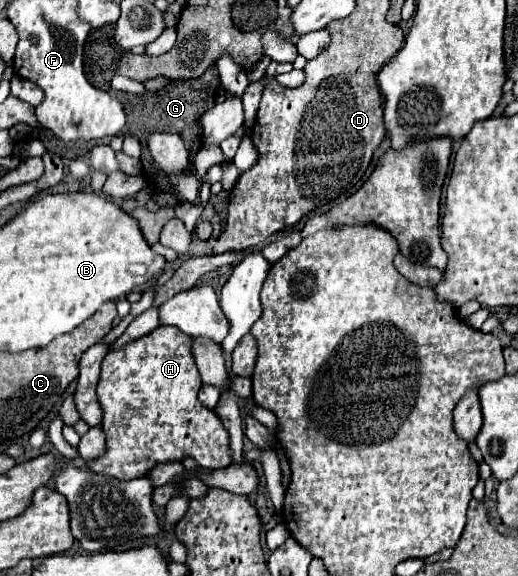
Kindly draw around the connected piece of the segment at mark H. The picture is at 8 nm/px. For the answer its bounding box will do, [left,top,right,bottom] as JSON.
[86,325,230,479]

